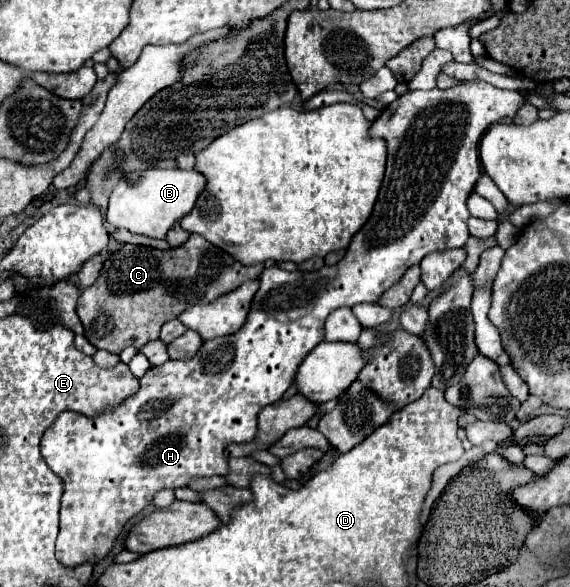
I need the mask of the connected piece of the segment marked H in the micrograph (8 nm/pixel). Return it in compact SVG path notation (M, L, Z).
M469 80L469 82L459 82L455 84L453 88L447 88L447 90L441 90L441 88L433 88L433 90L411 90L403 96L399 96L395 102L391 102L383 114L373 122L373 126L369 128L369 134L371 136L381 136L385 142L387 142L387 170L385 170L385 178L383 178L383 184L381 184L381 190L379 190L379 196L377 196L377 202L375 202L375 208L373 208L373 214L369 216L367 224L353 236L345 256L333 264L333 266L323 266L319 270L313 270L313 272L287 272L287 270L281 270L281 268L267 268L261 276L261 286L257 290L257 294L253 296L253 302L251 302L251 308L249 308L249 314L247 314L247 320L245 324L235 332L235 334L229 334L229 336L221 336L221 338L213 338L213 340L207 340L203 342L203 346L199 348L199 352L191 358L191 360L167 360L163 362L161 366L153 366L147 370L147 374L139 380L141 382L141 388L137 390L137 394L133 394L129 400L125 400L121 406L113 408L111 412L105 412L97 418L87 418L87 416L81 416L81 414L73 414L73 412L63 412L55 424L43 434L43 440L41 440L41 454L45 458L45 462L49 464L49 468L59 474L63 478L63 484L65 484L65 492L63 492L63 498L61 498L61 530L59 530L59 538L57 538L57 558L65 564L65 566L77 566L77 564L83 564L85 560L87 562L99 562L115 544L117 536L121 534L125 522L129 518L133 518L135 514L139 514L151 500L153 500L153 494L161 488L177 488L177 486L187 486L191 478L195 476L213 476L213 474L227 474L227 458L223 456L223 450L237 442L251 442L255 438L255 432L257 432L257 414L261 408L265 408L267 404L273 404L277 402L283 392L293 384L293 376L295 376L295 370L297 366L301 364L301 360L319 344L323 342L323 324L325 324L325 318L337 310L337 308L353 308L355 304L361 304L361 302L377 302L381 298L381 294L391 286L395 284L403 272L417 264L421 258L425 258L429 252L435 252L435 250L447 250L447 248L457 248L457 246L465 246L467 238L469 238L469 230L467 230L467 218L471 216L469 210L467 210L467 198L469 194L473 192L475 188L475 182L479 180L481 176L481 162L479 162L479 140L483 136L483 132L503 120L503 118L513 118L515 112L525 104L525 96L521 92L515 92L515 90L501 90L501 88L495 88L493 84L489 82L483 82L483 80Z

